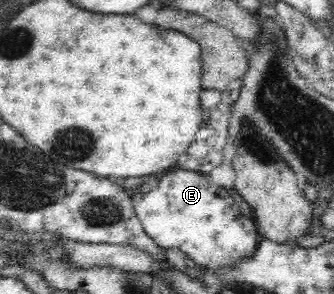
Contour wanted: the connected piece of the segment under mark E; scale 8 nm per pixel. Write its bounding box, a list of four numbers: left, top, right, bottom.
[131,169,260,277]

